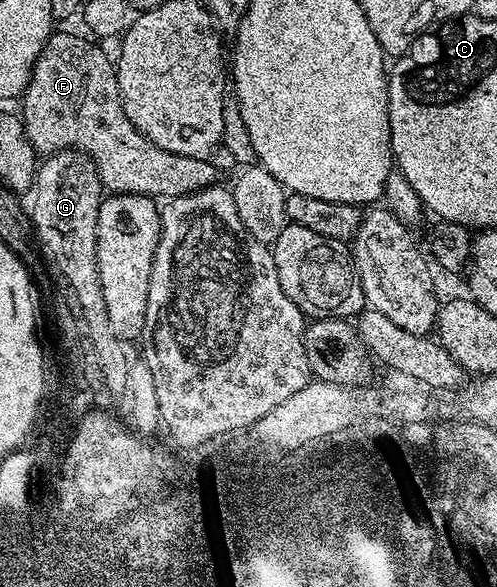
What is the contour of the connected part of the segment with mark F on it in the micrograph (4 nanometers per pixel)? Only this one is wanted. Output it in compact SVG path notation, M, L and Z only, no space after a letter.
M69 31L52 32L41 55L35 60L31 78L21 94L21 100L23 130L27 132L29 143L36 154L50 155L64 149L79 150L91 157L99 172L100 183L104 190L112 194L141 193L152 199L170 199L208 189L220 180L221 171L211 165L210 160L189 155L173 155L173 151L165 151L157 147L157 143L141 135L125 115L123 100L119 97L119 81L112 78L111 69L103 59L103 54L81 41L76 41Z

